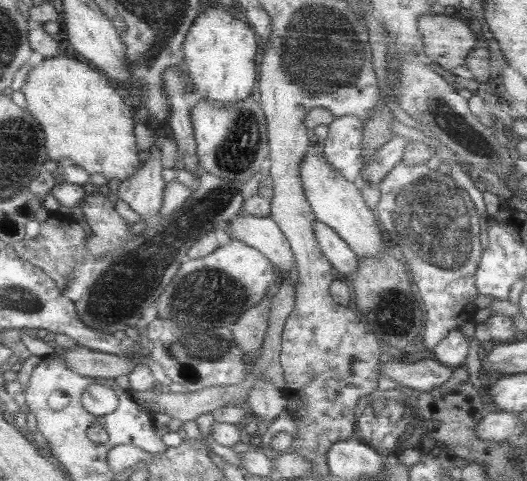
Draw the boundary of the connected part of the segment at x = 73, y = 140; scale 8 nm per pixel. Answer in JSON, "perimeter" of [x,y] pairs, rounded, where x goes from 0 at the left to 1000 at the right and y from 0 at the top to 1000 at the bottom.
{"perimeter":[[[121,114],[95,123],[68,123],[42,189],[49,198],[49,227],[83,264],[83,277],[91,285],[91,326],[99,343],[140,339],[144,347],[163,351],[171,364],[194,364],[197,380],[205,380],[209,372],[224,372],[228,380],[235,380],[269,351],[273,335],[266,331],[254,227],[239,218],[235,202],[213,181],[205,160],[178,148],[171,131],[152,131]]]}

